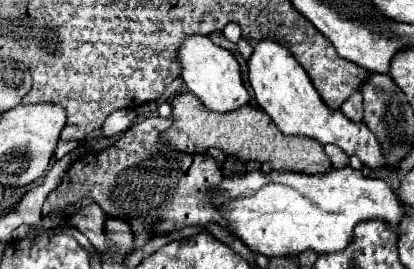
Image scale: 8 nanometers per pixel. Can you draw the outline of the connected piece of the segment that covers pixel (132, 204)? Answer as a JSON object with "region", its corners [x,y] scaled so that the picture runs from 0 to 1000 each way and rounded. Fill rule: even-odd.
{"region":[[[365,435],[326,457],[287,524],[244,569],[215,569],[167,621],[147,688],[118,717],[104,762],[104,799],[128,777],[157,777],[196,740],[229,740],[229,755],[268,807],[302,807],[331,866],[336,918],[365,896],[365,851],[408,866],[452,836],[486,836],[519,822],[543,836],[529,784],[505,755],[500,695],[519,695],[534,673],[534,628],[500,569],[442,569],[389,524],[389,494],[413,472],[418,442]]]}

